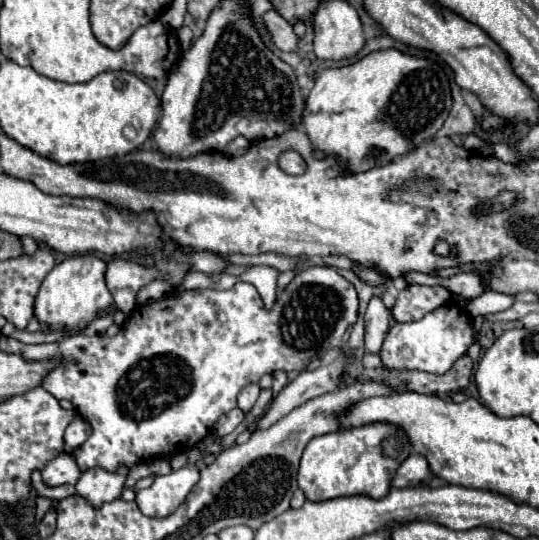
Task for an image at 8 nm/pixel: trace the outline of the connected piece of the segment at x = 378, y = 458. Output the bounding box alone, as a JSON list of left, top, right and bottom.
[297,423,411,501]

